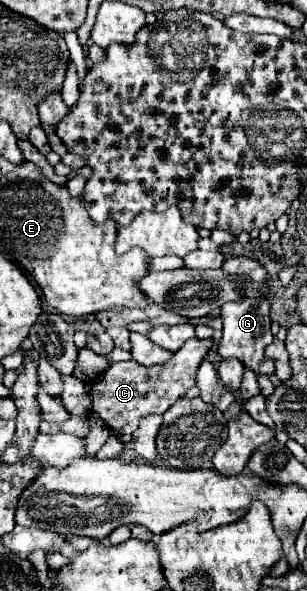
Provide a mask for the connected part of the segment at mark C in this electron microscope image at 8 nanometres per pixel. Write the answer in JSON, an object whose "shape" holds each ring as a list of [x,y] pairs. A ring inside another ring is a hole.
{"shape":[[[188,340],[170,362],[160,366],[142,366],[136,360],[114,362],[106,368],[98,378],[92,380],[92,416],[100,418],[112,432],[116,434],[132,434],[138,428],[138,420],[146,414],[162,414],[166,412],[178,398],[182,398],[196,380],[196,372],[208,350],[212,348],[212,340]]]}

